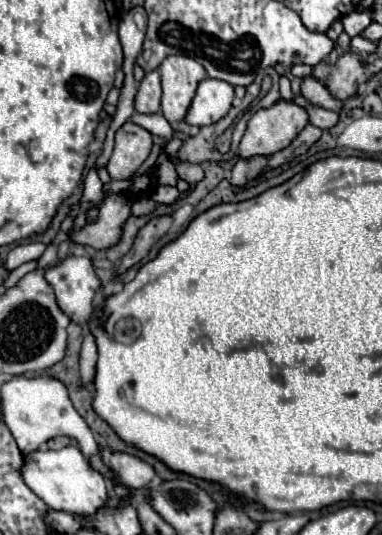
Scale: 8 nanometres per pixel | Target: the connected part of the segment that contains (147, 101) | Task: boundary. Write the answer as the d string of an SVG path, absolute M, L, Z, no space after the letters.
M149 71L139 83L137 97L135 97L135 111L137 113L157 113L159 103L161 103L161 75L159 71Z

